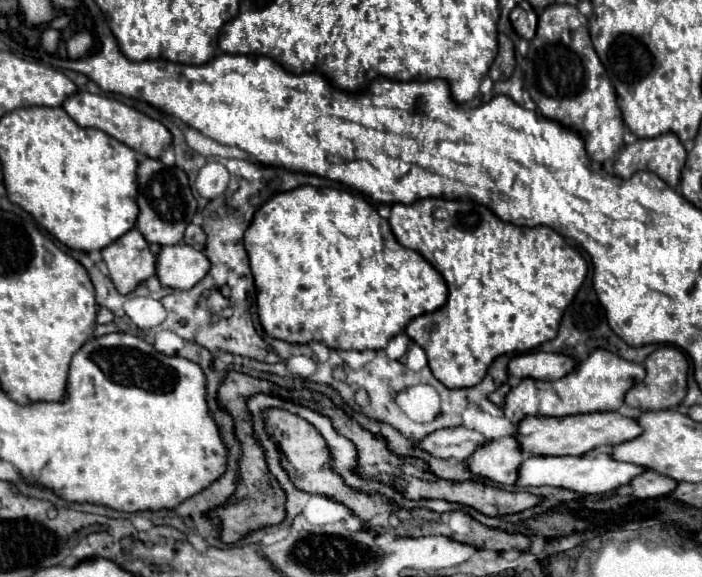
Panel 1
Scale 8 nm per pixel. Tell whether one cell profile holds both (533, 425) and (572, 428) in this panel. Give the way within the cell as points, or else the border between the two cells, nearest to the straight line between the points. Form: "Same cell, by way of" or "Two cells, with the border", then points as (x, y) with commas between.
Same cell, by way of (553, 430)

